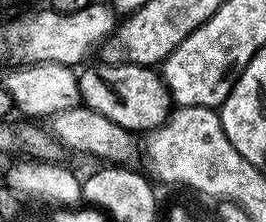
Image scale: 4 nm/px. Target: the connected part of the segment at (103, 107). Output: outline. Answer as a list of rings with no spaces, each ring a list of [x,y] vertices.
[[[90,63],[85,66],[90,68],[82,67],[77,72],[81,104],[84,107],[95,110],[95,114],[111,118],[111,122],[119,122],[119,126],[134,134],[144,134],[159,127],[169,116],[171,97],[156,67],[143,64],[96,63]]]

